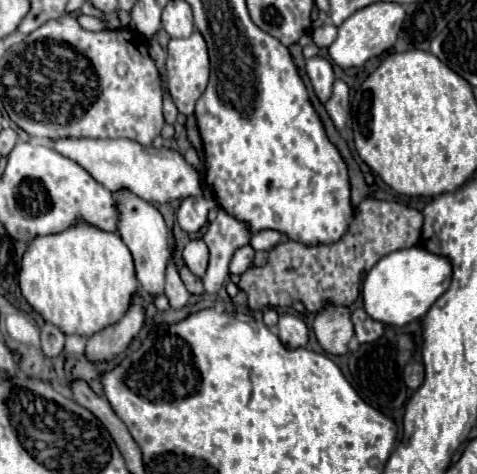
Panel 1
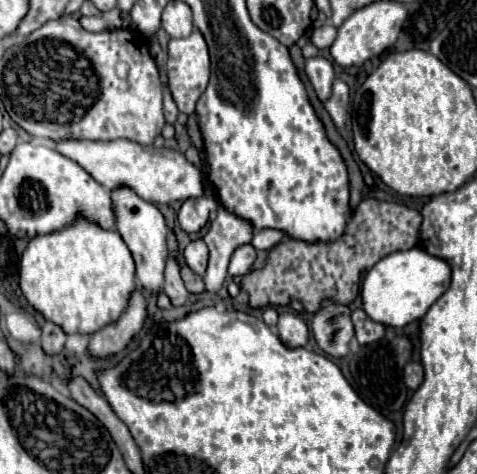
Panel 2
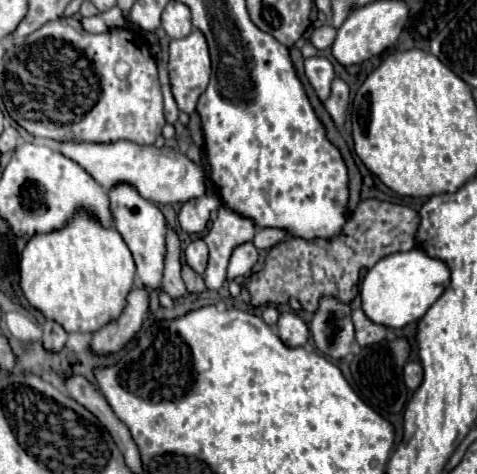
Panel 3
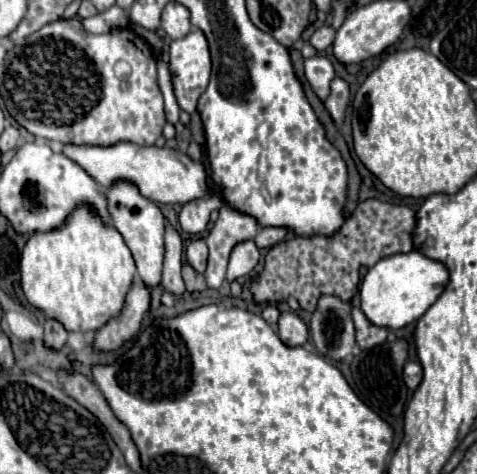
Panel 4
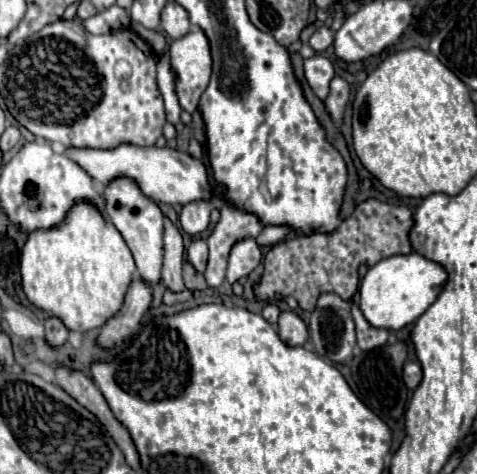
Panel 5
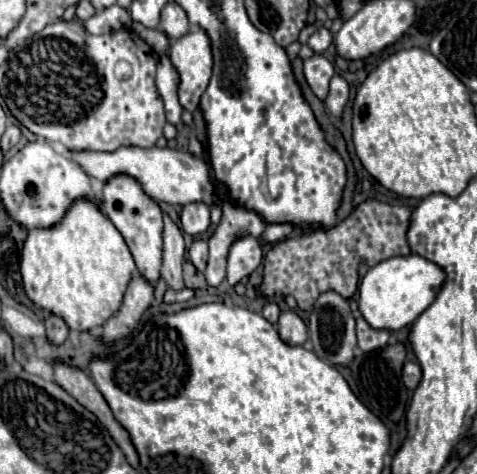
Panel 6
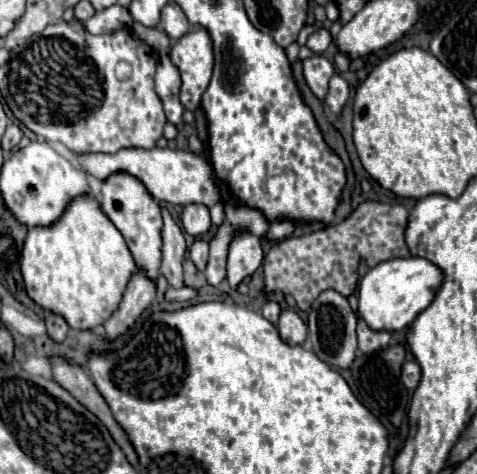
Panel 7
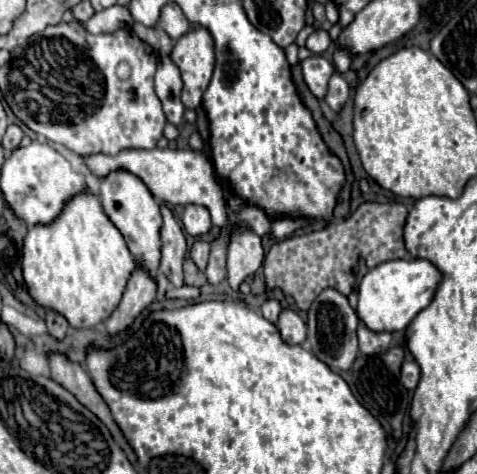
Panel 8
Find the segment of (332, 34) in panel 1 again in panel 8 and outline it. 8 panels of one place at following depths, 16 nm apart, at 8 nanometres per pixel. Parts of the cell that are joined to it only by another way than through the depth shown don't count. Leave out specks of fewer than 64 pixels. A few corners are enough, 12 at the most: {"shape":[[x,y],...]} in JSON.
{"shape":[[324,30],[312,32],[306,48],[322,54],[330,46],[330,36]]}

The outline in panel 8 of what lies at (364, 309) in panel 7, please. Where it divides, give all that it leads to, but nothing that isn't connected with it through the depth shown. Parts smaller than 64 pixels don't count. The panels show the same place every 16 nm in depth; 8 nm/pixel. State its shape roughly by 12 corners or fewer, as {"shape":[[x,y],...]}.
{"shape":[[390,260],[358,284],[372,332],[404,330],[440,282],[428,260]]}

